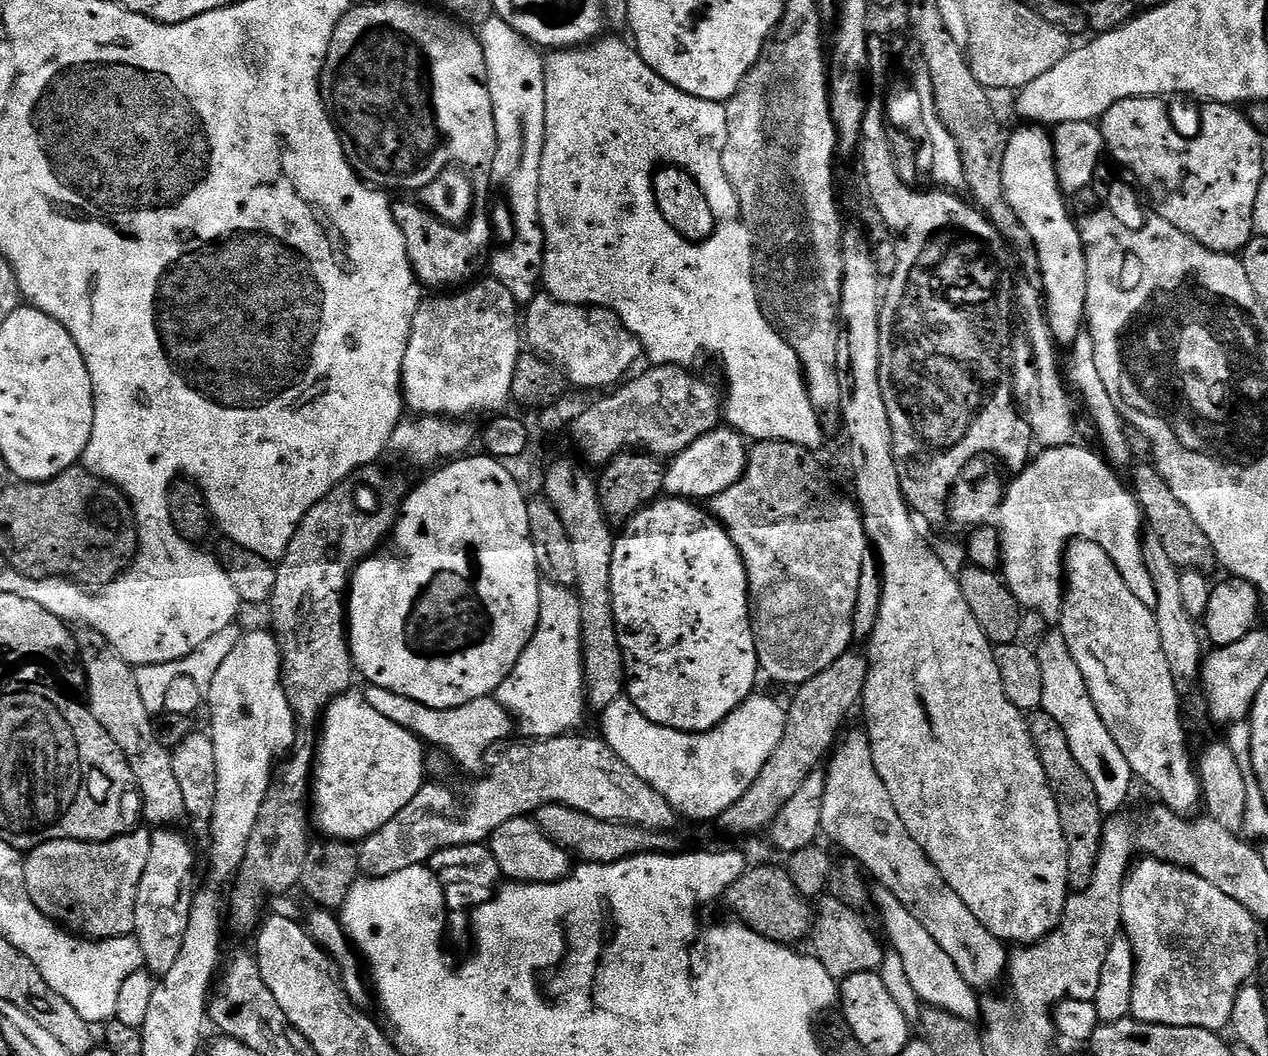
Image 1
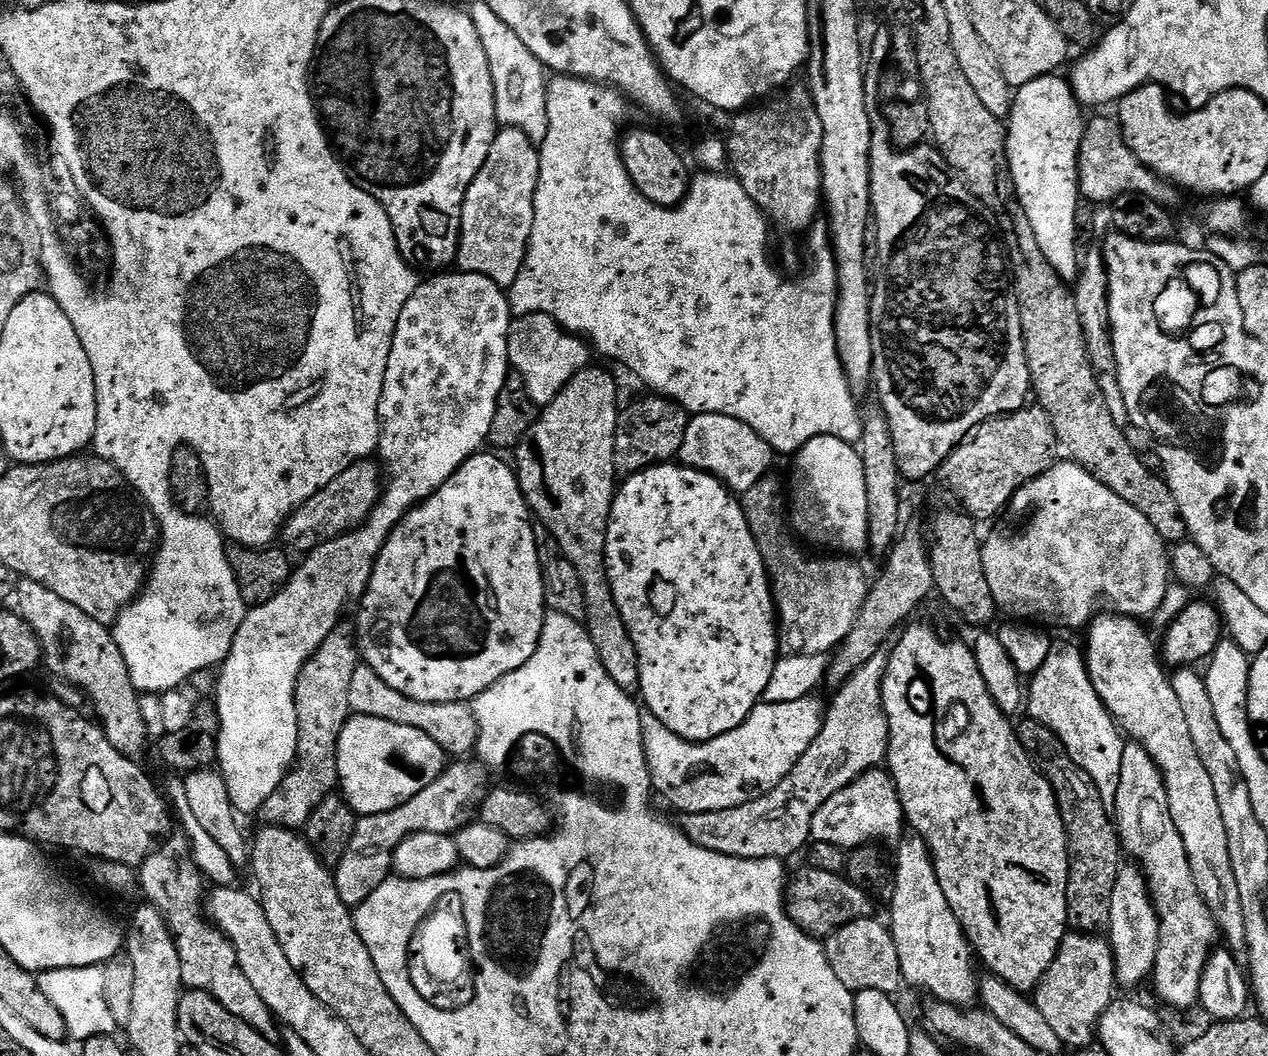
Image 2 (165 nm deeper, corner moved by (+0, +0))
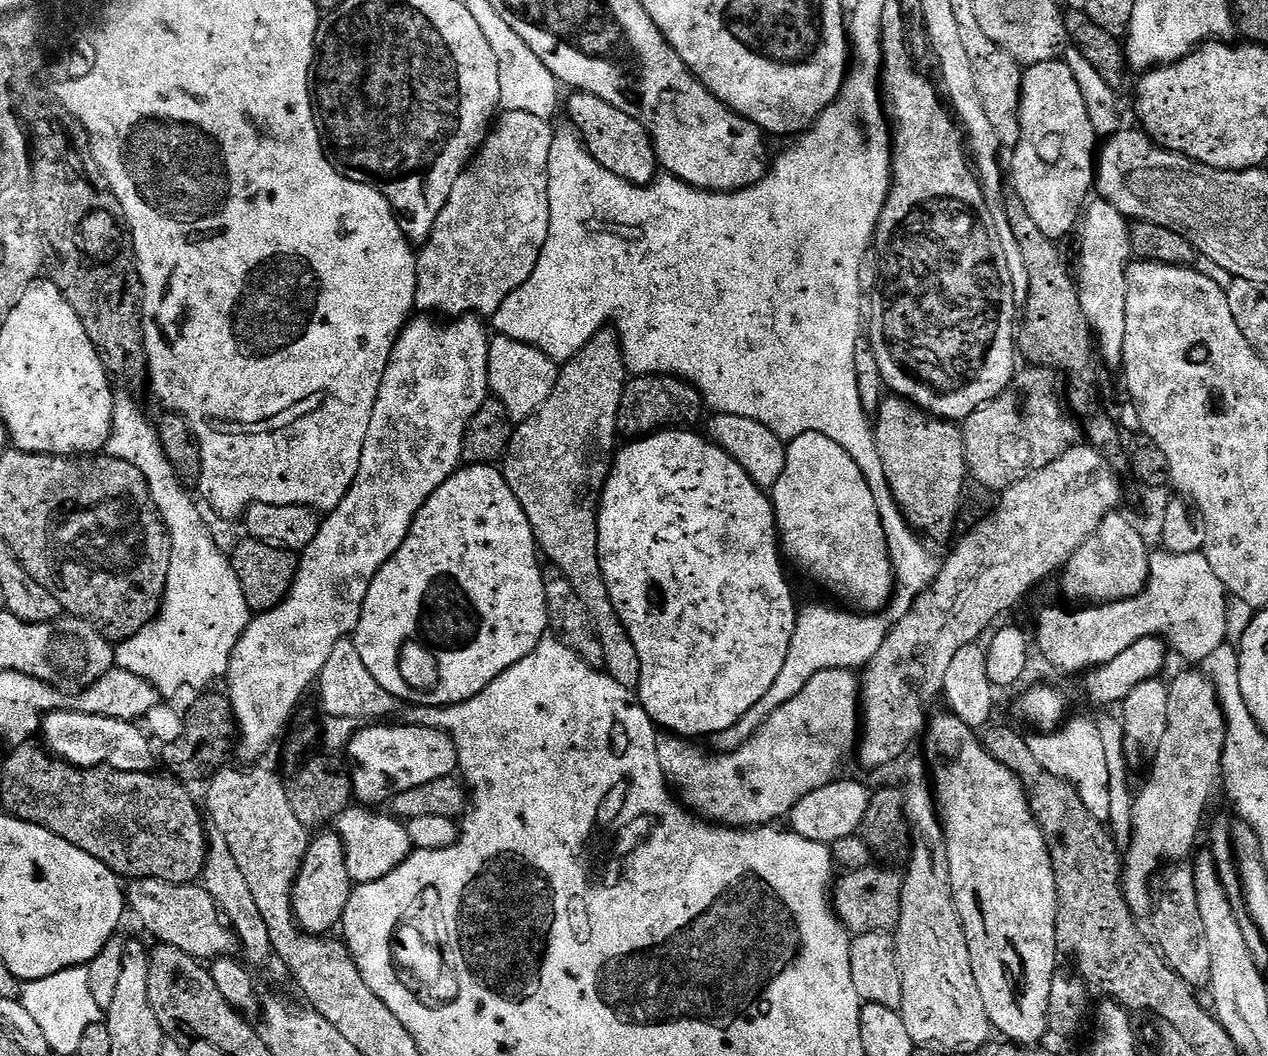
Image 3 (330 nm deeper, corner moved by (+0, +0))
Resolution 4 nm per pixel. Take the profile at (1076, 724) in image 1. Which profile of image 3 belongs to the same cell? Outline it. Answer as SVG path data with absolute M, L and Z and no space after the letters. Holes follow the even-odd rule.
M1073 715L1065 719L1059 728L1031 737L1030 751L1038 758L1040 765L1050 774L1070 782L1078 790L1086 810L1101 822L1110 818L1110 770L1106 767L1106 753L1102 750L1102 734L1098 734L1096 720Z

